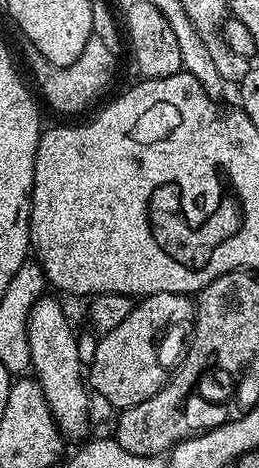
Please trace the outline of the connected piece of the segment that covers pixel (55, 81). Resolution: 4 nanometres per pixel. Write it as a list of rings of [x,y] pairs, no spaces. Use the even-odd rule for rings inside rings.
[[[94,37],[85,41],[85,49],[81,49],[81,57],[77,57],[73,65],[64,67],[53,65],[36,47],[28,46],[26,50],[27,63],[35,74],[35,83],[39,86],[38,94],[41,99],[43,94],[42,102],[44,104],[47,102],[53,110],[60,111],[63,115],[75,115],[78,111],[85,110],[106,89],[117,63],[117,56],[109,53],[105,44]]]

